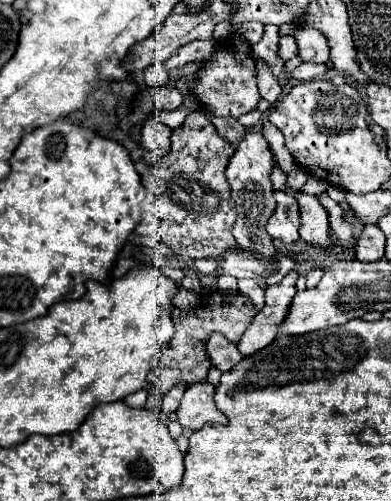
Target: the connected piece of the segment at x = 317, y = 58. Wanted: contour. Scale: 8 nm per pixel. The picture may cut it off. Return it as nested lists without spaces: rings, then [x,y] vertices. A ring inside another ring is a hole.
[[[300,27],[294,33],[294,37],[298,41],[298,55],[304,61],[326,63],[326,59],[330,55],[330,47],[328,47],[326,39],[322,39],[320,31],[314,31],[312,27]]]

